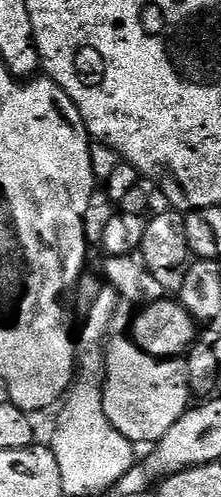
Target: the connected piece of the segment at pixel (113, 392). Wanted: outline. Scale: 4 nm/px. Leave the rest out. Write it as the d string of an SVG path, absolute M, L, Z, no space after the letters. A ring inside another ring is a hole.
M130 338L114 339L106 345L106 384L103 394L107 419L135 446L153 446L161 438L165 438L165 434L173 430L173 422L180 420L189 411L193 400L191 388L187 385L187 366L182 359L153 358L145 354L145 350L138 348Z

